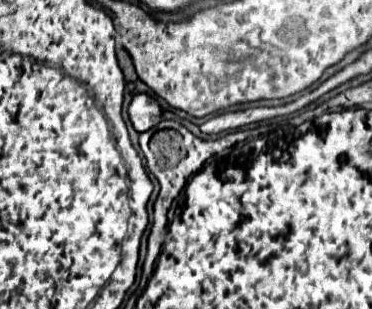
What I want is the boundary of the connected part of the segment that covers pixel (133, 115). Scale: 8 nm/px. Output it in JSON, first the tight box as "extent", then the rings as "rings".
{"extent":[128,94,162,132],"rings":[[[136,94],[128,106],[128,114],[138,132],[152,130],[162,120],[162,110],[158,102],[148,94]]]}

